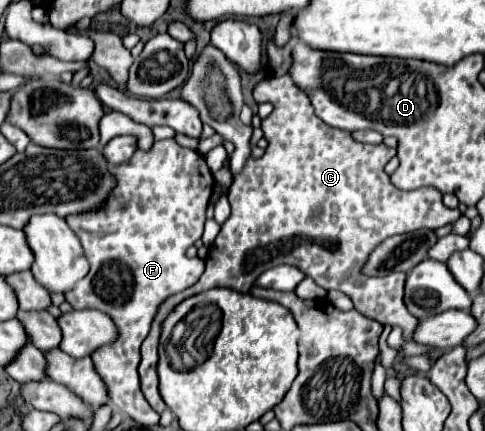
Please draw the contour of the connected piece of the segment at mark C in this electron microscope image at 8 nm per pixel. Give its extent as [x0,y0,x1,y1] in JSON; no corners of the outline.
[139,76,461,412]

